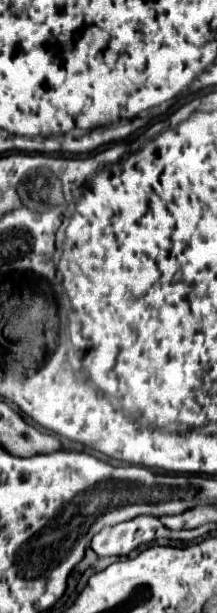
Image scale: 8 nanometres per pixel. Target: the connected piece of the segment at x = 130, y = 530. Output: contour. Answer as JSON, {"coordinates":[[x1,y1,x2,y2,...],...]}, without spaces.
{"coordinates":[[136,516,134,520,102,528,92,538,90,548,98,556,128,556,140,544,148,544,160,536,172,538,172,534,156,516]]}

